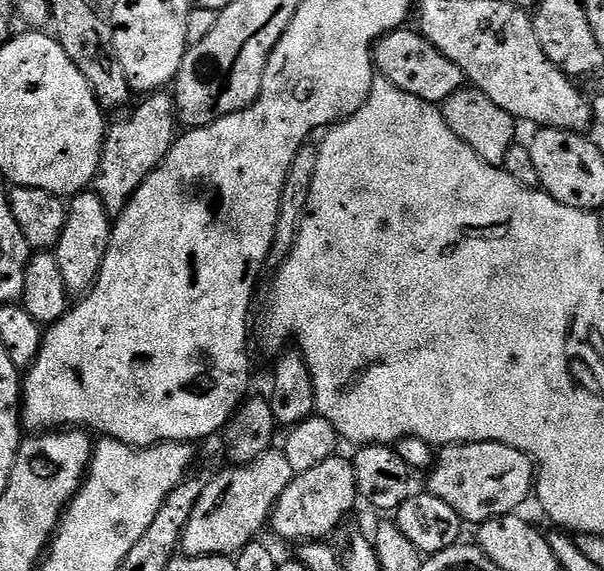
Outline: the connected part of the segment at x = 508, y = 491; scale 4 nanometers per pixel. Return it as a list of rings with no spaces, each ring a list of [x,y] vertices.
[[[488,440],[468,444],[449,444],[438,449],[435,463],[426,473],[425,488],[432,496],[441,498],[441,502],[453,506],[453,510],[457,510],[459,517],[468,525],[478,526],[495,516],[510,516],[519,510],[527,499],[532,499],[536,475],[535,461],[513,446]]]

